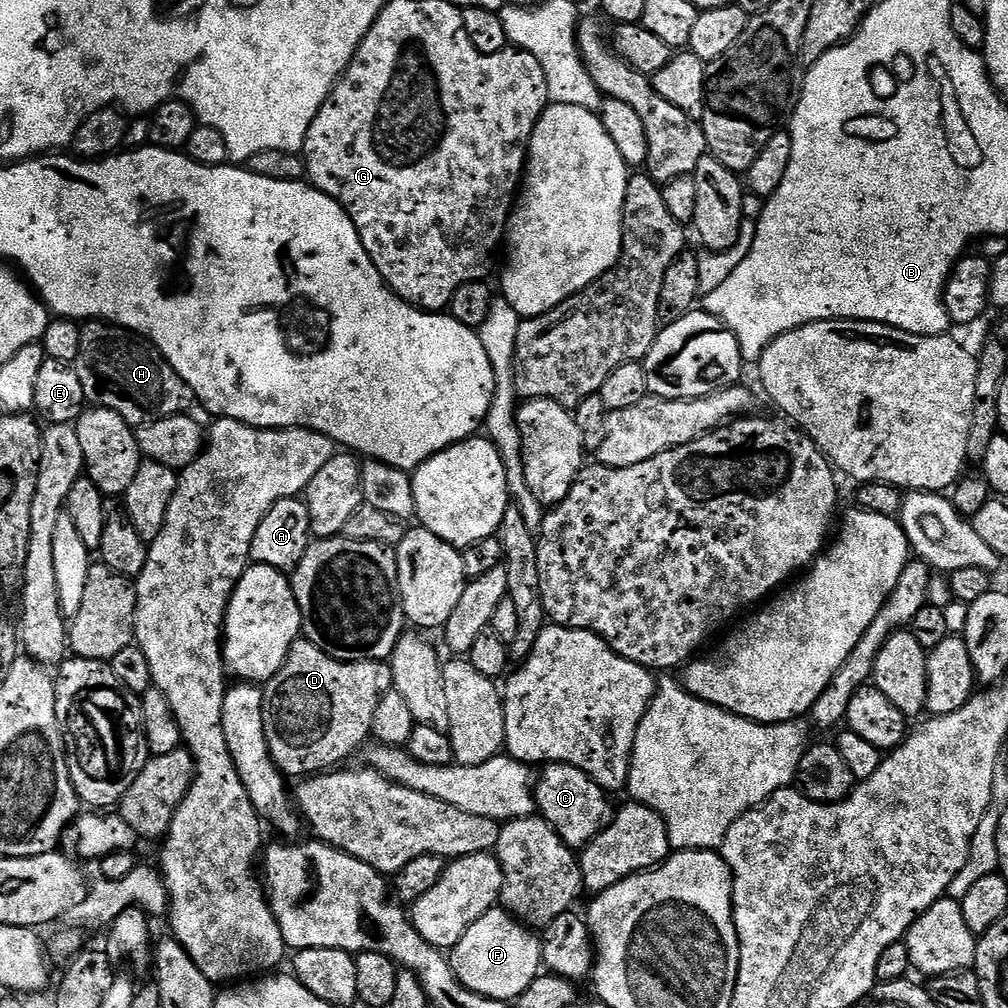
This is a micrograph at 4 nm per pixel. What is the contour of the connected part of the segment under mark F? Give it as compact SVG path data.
M497 906L482 914L482 918L478 918L478 922L471 924L466 934L462 934L460 941L450 950L450 963L462 986L495 1000L512 1002L528 989L536 976L541 975L540 942L541 937L531 927L521 924L511 912Z

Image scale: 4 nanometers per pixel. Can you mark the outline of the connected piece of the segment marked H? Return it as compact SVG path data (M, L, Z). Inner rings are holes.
M88 322L81 327L82 346L75 369L86 390L112 387L120 396L133 400L140 408L156 412L157 417L178 416L194 404L190 386L170 366L170 362L147 339L112 322Z

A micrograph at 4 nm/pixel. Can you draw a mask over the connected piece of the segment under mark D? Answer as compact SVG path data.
M296 640L294 646L290 646L290 654L282 670L278 670L264 688L266 738L274 762L288 778L308 778L343 765L340 764L343 760L350 759L360 747L363 749L369 743L374 710L378 710L378 702L382 702L382 698L391 691L392 670L385 661L335 660L310 641Z

